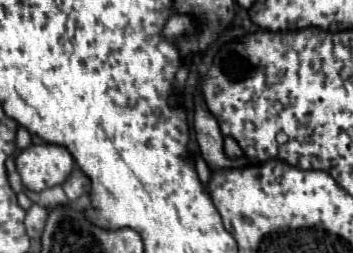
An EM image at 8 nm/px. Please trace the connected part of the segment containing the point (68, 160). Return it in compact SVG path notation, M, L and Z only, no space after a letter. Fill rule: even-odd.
M42 143L24 149L16 157L16 169L30 191L44 191L62 185L74 167L70 151L62 145Z

